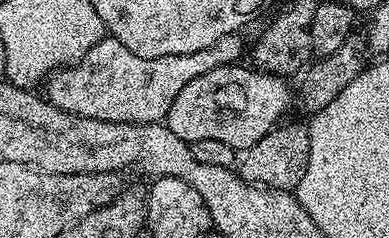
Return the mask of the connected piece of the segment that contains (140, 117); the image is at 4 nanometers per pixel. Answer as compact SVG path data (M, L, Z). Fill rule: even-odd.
M237 32L224 34L224 38L220 38L212 46L204 46L204 50L160 58L140 58L119 40L103 38L73 67L63 66L53 73L45 81L44 96L60 110L84 118L121 124L157 124L165 121L169 108L176 102L176 96L188 82L199 78L200 74L216 70L217 67L239 63L242 38Z

